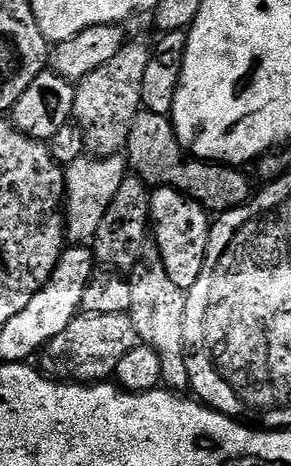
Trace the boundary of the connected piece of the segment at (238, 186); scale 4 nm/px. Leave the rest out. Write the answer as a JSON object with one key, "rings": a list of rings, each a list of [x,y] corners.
{"rings":[[[143,109],[134,117],[134,125],[130,129],[126,163],[131,174],[137,175],[149,188],[173,187],[175,191],[180,191],[195,203],[203,205],[209,213],[232,211],[248,202],[254,191],[254,187],[248,184],[247,177],[240,172],[243,170],[207,159],[197,159],[188,154],[178,141],[171,118]]]}

